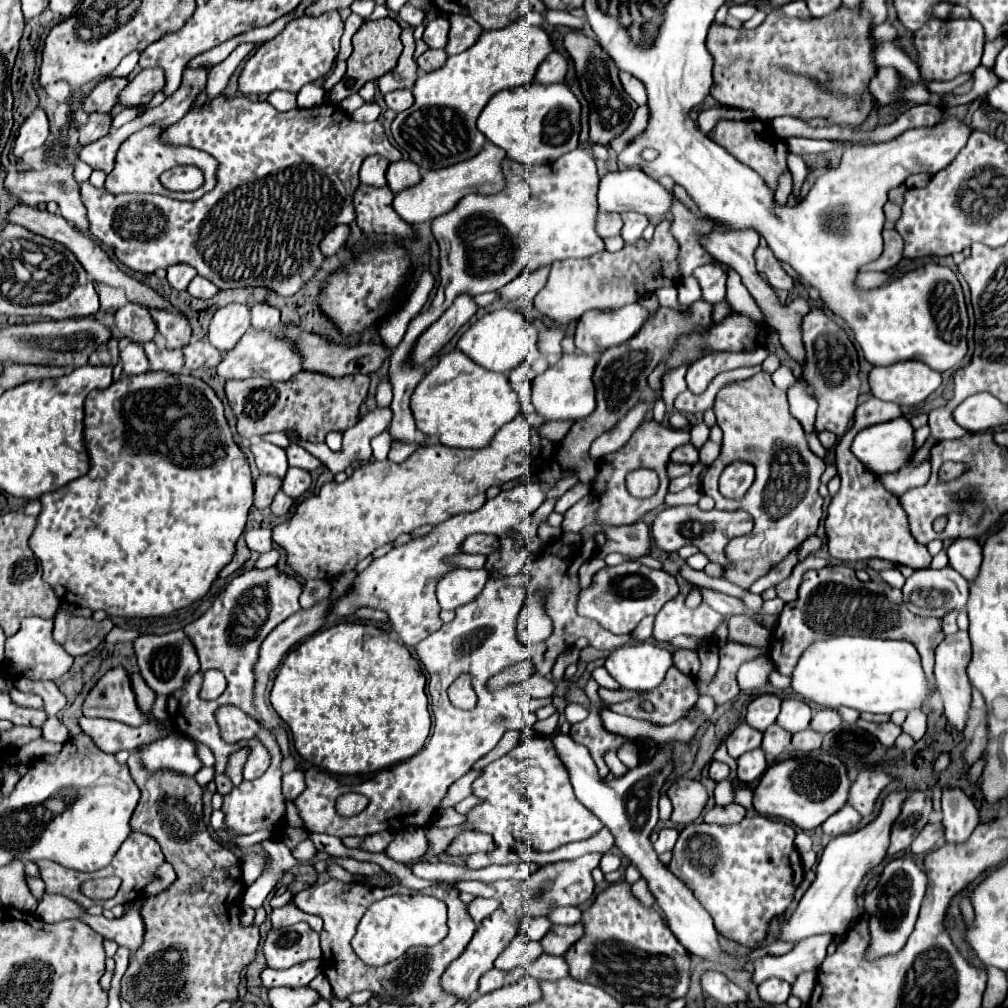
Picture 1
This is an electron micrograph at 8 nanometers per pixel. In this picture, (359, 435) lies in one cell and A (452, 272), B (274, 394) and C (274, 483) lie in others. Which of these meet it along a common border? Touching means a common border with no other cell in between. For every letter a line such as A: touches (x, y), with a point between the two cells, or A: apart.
A: touches (391, 418)
B: touches (302, 436)
C: apart

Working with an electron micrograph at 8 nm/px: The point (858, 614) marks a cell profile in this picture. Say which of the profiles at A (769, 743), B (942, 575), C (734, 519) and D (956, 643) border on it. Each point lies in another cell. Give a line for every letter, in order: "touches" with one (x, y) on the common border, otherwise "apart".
A: apart
B: touches (912, 612)
C: apart
D: touches (933, 660)

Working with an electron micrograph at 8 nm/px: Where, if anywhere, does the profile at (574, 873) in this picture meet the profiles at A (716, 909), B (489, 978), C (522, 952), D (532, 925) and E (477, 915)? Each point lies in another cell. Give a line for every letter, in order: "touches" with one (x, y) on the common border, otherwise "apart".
A: apart
B: touches (479, 978)
C: touches (507, 946)
D: touches (530, 915)
E: touches (488, 915)

